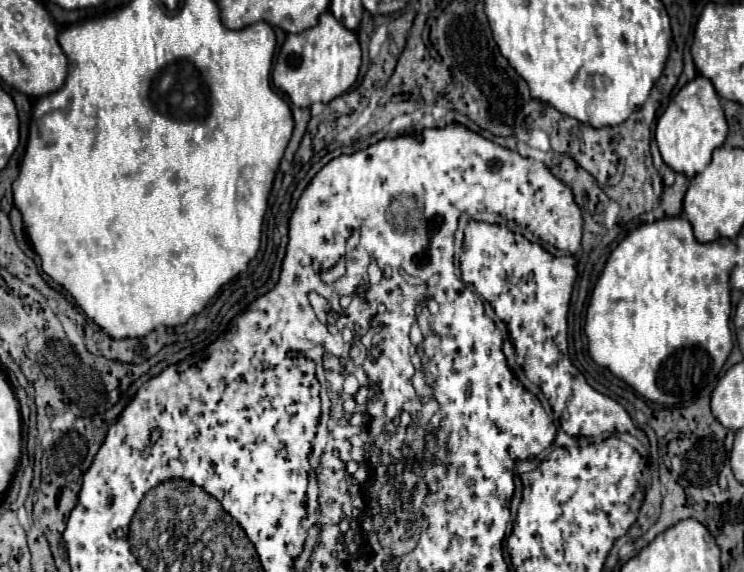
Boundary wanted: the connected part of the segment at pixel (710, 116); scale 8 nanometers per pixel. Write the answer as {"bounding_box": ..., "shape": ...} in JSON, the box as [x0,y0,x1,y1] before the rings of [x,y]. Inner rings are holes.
{"bounding_box":[654,76,728,178],"shape":[[[696,76],[694,80],[684,84],[680,92],[670,100],[666,110],[658,118],[654,138],[658,142],[662,160],[672,170],[688,174],[688,178],[694,178],[708,166],[708,162],[712,160],[712,152],[724,144],[726,134],[728,122],[712,82],[708,82],[708,78],[704,76]]]}

